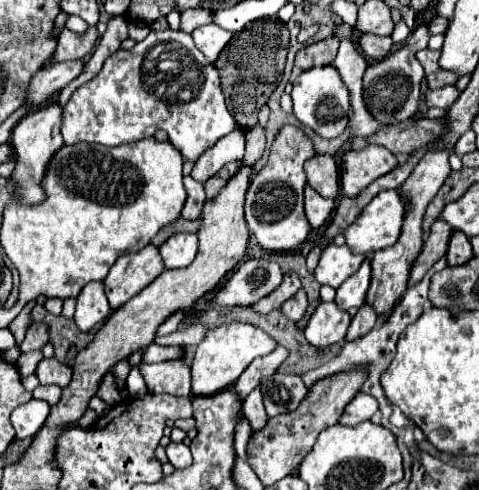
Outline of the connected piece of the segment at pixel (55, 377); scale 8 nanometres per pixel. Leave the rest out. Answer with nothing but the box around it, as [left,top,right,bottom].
[35,357,71,387]

